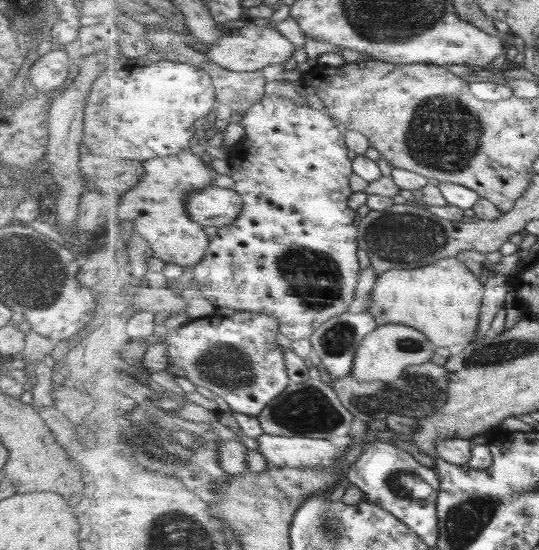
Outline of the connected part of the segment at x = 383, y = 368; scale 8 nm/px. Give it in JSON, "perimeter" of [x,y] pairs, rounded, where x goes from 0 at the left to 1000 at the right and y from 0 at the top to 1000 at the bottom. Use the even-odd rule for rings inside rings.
{"perimeter":[[[720,589],[701,593],[698,602],[690,604],[675,618],[664,647],[660,647],[660,667],[657,685],[668,693],[694,693],[698,689],[716,691],[722,695],[746,687],[757,667],[798,658],[809,627],[801,616],[779,598],[753,589]]]}

